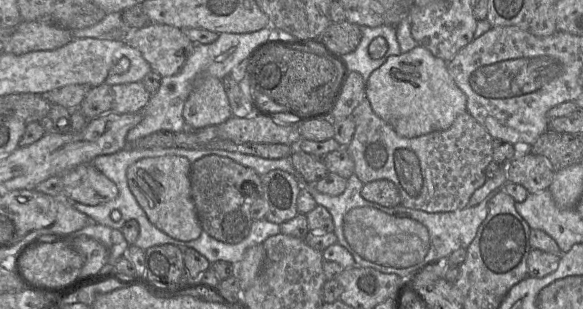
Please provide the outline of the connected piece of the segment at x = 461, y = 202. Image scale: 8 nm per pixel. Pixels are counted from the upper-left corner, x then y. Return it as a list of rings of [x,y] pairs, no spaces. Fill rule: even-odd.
[[[366,97],[351,117],[355,122],[355,132],[347,149],[354,161],[354,173],[364,184],[379,179],[392,181],[401,194],[401,204],[407,208],[430,213],[463,209],[468,206],[475,190],[487,180],[485,169],[493,161],[493,137],[468,112],[459,115],[446,130],[412,138],[399,136],[375,114]]]

